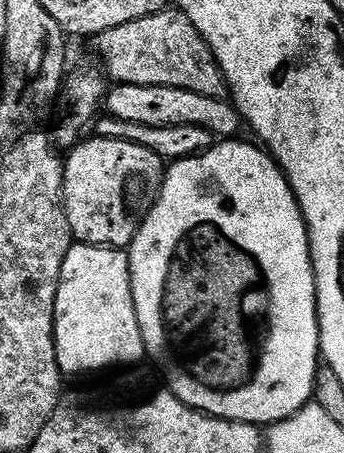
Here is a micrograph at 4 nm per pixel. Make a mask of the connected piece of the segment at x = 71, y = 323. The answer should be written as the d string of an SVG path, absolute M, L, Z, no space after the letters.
M74 242L62 258L62 274L58 278L58 290L54 298L52 337L61 373L100 372L115 364L132 364L145 359L144 339L138 326L138 318L132 301L132 287L128 273L128 254L122 248L103 248L97 244Z

